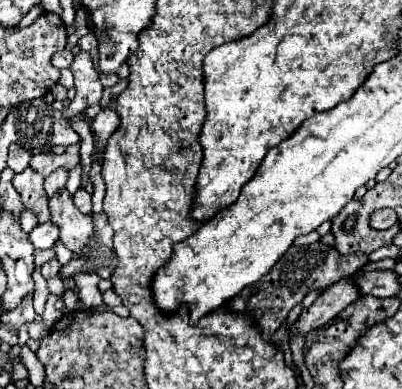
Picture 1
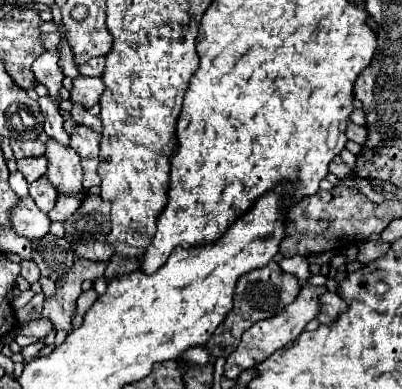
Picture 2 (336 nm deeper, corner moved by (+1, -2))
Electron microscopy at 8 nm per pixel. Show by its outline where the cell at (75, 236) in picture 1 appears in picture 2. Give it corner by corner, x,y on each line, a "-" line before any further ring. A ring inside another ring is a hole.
47,139
47,179
57,187
59,193
79,193
83,191
81,179
83,179
83,169
79,155
69,147
61,145
55,139

